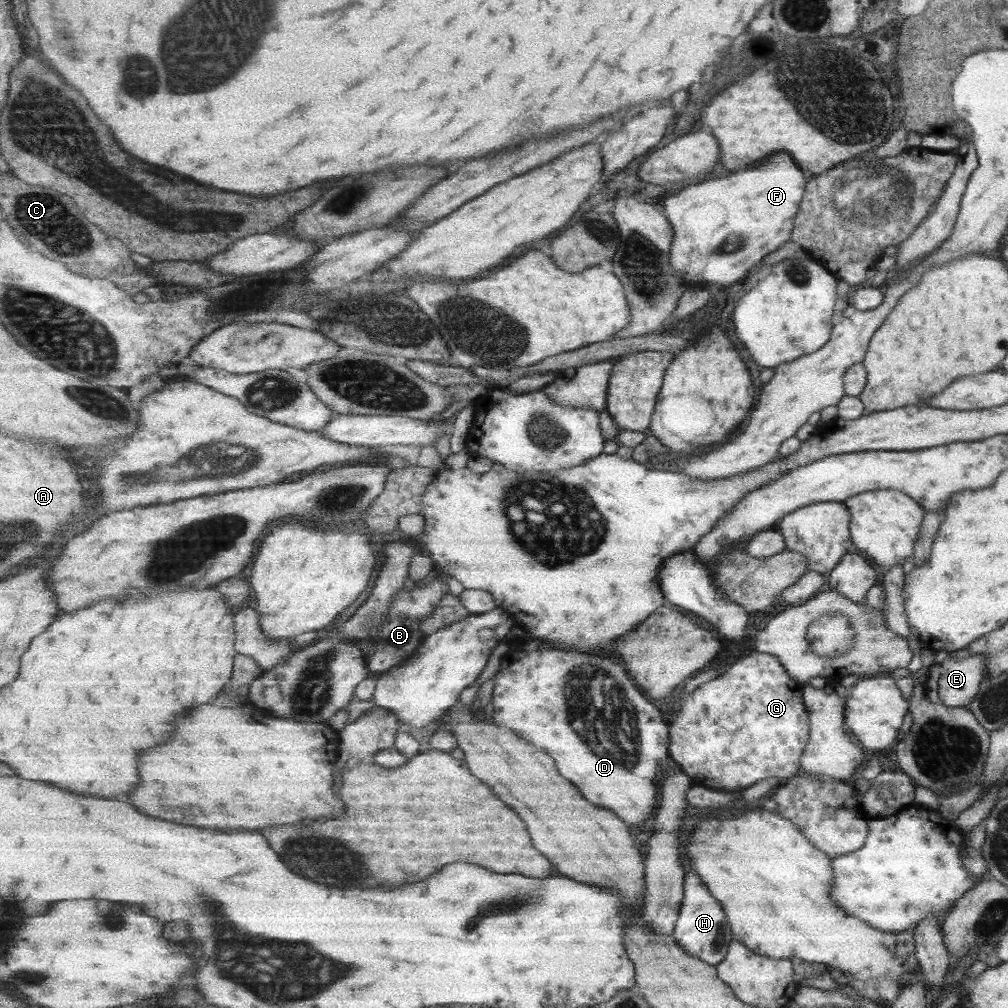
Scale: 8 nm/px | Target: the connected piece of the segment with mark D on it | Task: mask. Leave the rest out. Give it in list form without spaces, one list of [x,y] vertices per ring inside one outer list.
[[[519,648],[512,649],[501,658],[499,670],[493,678],[497,678],[493,718],[498,725],[517,730],[527,740],[531,740],[534,747],[547,750],[557,760],[560,773],[573,781],[593,804],[616,812],[631,826],[641,824],[653,816],[657,804],[655,778],[659,774],[659,762],[670,757],[670,726],[663,722],[659,708],[639,692],[639,688],[619,664],[589,652],[543,652],[543,648],[527,652]]]

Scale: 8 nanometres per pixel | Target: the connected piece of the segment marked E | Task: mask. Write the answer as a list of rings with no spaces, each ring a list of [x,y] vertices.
[[[972,654],[962,658],[946,656],[941,663],[928,667],[923,679],[926,697],[946,707],[965,707],[983,681],[984,656]]]

